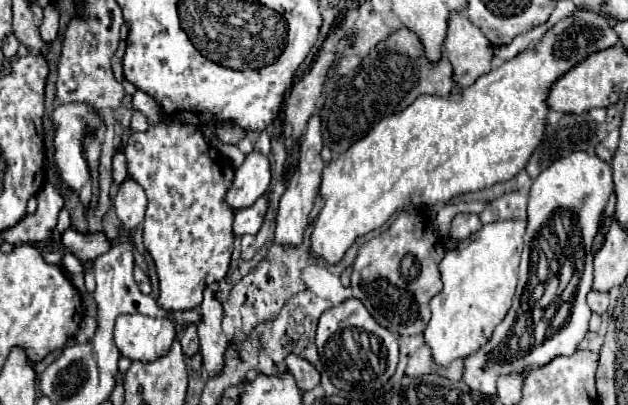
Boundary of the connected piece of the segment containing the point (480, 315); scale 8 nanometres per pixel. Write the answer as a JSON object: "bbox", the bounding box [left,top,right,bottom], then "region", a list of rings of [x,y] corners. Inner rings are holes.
{"bbox":[423,221,525,367],"region":[[[525,221],[483,225],[475,235],[459,243],[455,251],[447,251],[443,257],[439,265],[443,289],[429,303],[431,319],[423,331],[435,365],[447,367],[453,359],[469,357],[479,351],[507,315],[515,295],[525,227]]]}

